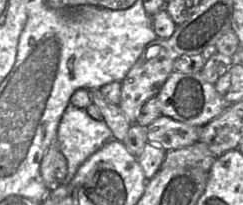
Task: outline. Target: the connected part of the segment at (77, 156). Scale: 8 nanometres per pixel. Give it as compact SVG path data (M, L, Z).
M69 104L60 120L55 142L67 160L68 171L65 179L57 181L54 187L69 183L78 168L112 138L105 121L95 120L85 109Z

